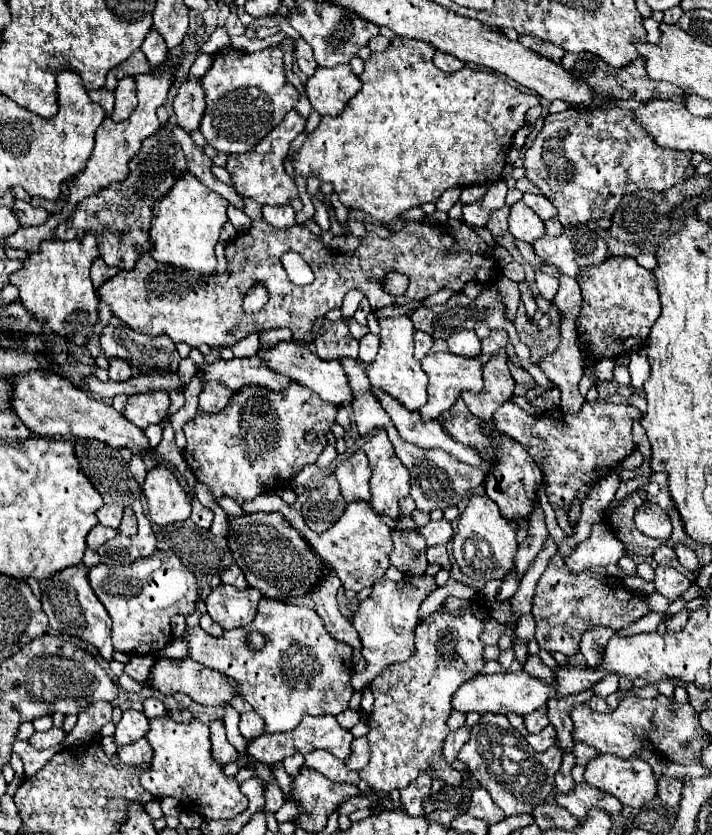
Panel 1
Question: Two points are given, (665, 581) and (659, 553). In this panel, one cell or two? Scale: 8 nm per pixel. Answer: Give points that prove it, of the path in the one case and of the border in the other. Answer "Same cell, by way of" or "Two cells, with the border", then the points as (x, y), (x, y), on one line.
Two cells, with the border (659, 565), (674, 568), (674, 570), (677, 570), (678, 572), (685, 574)

